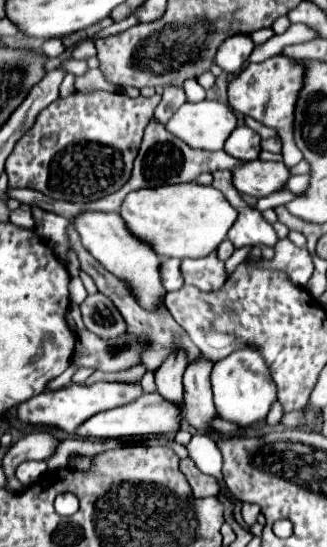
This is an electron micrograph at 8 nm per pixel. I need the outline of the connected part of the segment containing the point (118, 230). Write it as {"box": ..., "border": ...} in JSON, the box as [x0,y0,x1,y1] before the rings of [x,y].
{"box":[73,213,165,311],"border":[[[81,213],[79,217],[75,217],[73,221],[75,229],[81,235],[81,243],[83,247],[115,277],[119,277],[121,281],[125,281],[125,285],[131,289],[131,295],[137,299],[137,303],[141,305],[141,309],[145,311],[155,311],[163,307],[163,299],[165,299],[165,287],[161,285],[161,257],[157,255],[157,251],[147,245],[145,241],[141,241],[139,237],[135,237],[121,215],[117,213]]]}

